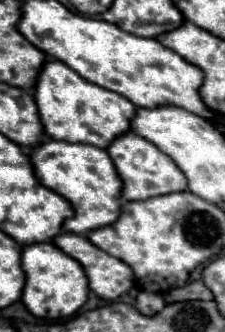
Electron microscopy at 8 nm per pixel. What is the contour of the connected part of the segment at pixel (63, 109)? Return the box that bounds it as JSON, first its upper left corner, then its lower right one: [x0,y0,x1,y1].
[34,61,136,149]

